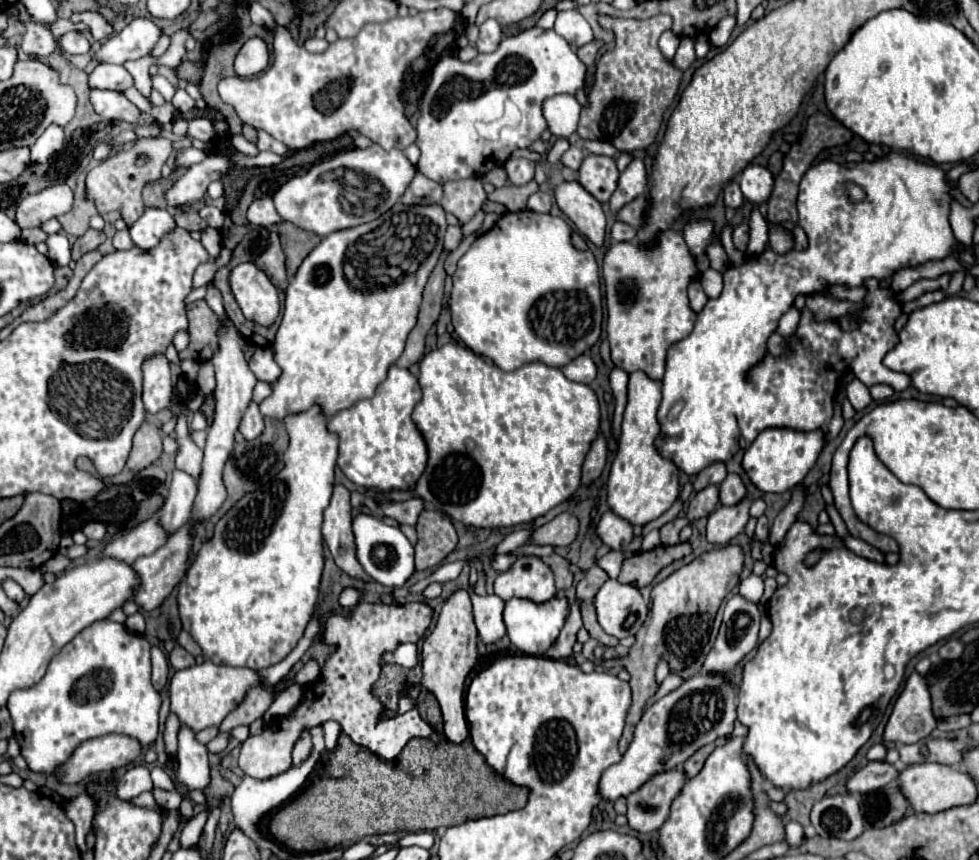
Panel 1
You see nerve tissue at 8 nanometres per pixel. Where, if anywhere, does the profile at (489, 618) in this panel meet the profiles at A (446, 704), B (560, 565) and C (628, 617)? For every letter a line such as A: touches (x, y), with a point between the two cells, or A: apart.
A: touches (473, 614)
B: apart
C: apart

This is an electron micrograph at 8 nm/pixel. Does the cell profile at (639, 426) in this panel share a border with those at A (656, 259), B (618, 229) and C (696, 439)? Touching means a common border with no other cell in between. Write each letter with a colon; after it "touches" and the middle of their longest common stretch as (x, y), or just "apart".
A: touches (646, 375)
B: apart
C: touches (659, 432)

